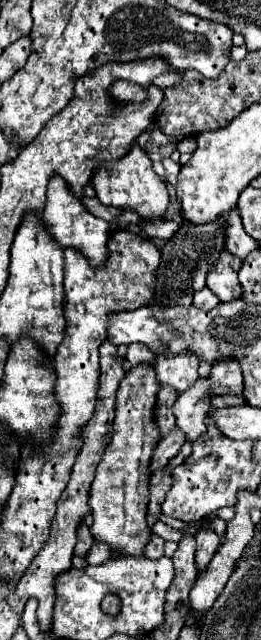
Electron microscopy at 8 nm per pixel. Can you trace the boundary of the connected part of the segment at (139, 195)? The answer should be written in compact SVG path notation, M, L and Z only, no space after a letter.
M132 146L132 150L122 156L116 162L104 164L100 172L92 178L92 186L96 188L98 200L106 206L114 206L120 210L134 210L142 220L158 220L164 216L168 208L168 190L162 178L152 170L152 160L140 152L138 146Z

